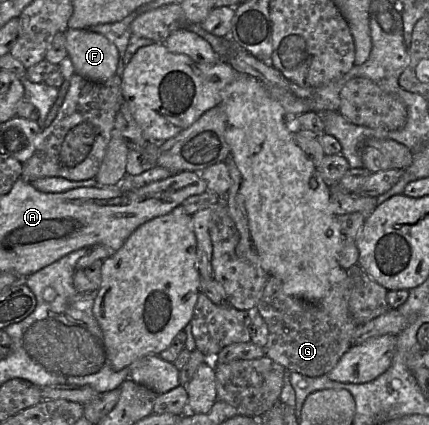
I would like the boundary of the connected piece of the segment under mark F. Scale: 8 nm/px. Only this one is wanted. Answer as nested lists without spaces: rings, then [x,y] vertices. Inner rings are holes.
[[[71,28],[64,34],[74,73],[95,82],[105,82],[116,74],[119,53],[104,35]]]

